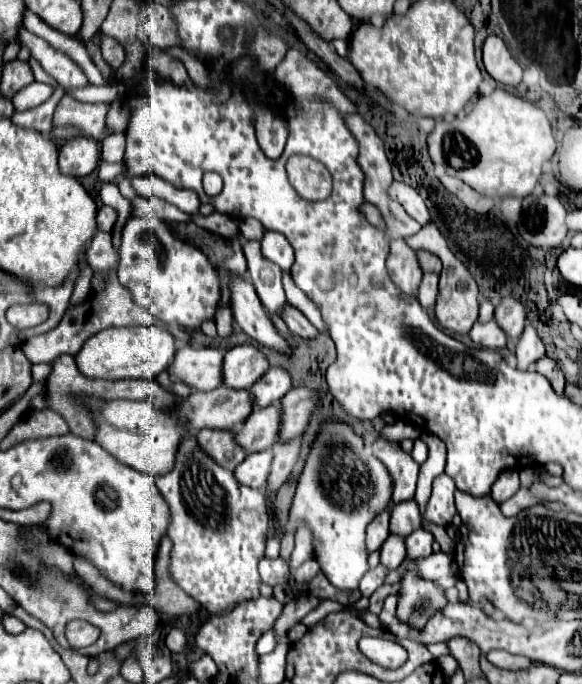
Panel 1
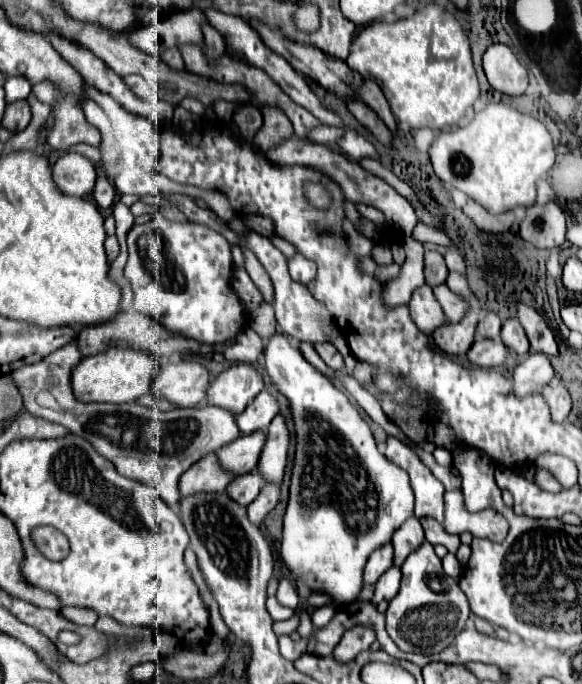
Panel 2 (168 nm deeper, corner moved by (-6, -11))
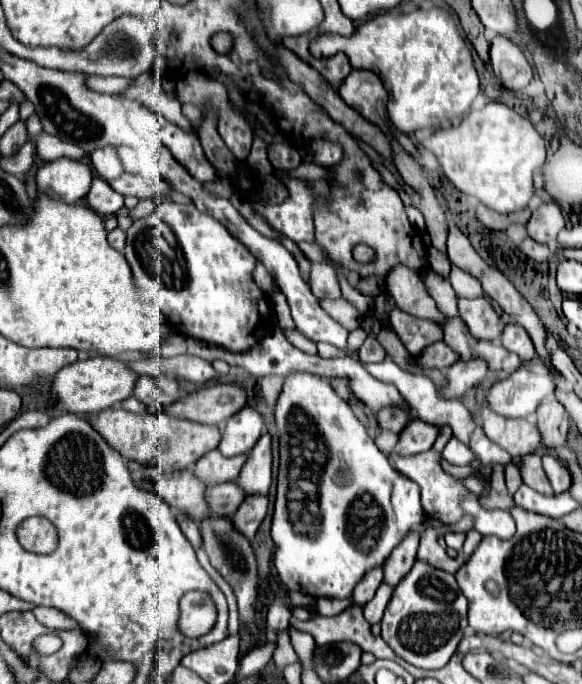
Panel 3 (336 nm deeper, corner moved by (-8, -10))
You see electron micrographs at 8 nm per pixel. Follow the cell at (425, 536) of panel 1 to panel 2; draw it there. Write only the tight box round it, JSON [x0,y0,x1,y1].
[386,542,470,656]

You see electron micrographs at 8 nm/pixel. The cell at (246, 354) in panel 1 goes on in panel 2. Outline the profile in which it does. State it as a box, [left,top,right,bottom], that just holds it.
[206,364,262,416]

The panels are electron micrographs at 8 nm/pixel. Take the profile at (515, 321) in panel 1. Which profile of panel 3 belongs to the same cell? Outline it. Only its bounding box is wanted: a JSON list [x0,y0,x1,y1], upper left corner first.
[502,323,536,361]

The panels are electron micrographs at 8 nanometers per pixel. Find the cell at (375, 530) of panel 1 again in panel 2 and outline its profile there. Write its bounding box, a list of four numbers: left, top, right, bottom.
[364,544,392,584]

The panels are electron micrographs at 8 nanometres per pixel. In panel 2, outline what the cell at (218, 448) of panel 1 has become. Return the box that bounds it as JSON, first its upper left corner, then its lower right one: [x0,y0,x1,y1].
[178,454,234,498]

